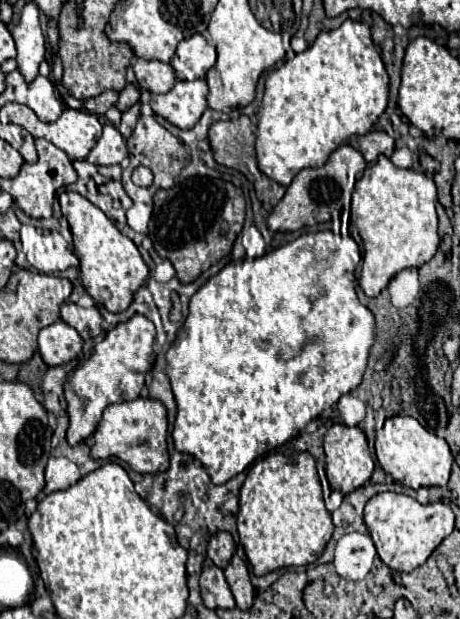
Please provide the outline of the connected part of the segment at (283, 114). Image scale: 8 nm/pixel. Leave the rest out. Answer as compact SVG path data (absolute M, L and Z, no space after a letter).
M346 20L340 28L336 30L330 30L330 32L322 32L314 44L302 52L302 54L296 54L292 60L286 60L280 68L272 70L268 76L266 76L266 90L264 90L264 98L262 98L262 104L260 104L260 110L258 110L258 132L256 132L256 154L258 154L258 168L272 180L276 180L278 184L282 186L288 186L292 182L292 178L304 170L304 168L310 168L310 166L322 166L328 156L352 134L366 134L370 132L372 124L380 118L380 114L384 112L388 104L388 74L386 74L386 68L384 68L384 62L370 38L370 28L362 22L354 22L354 20Z

